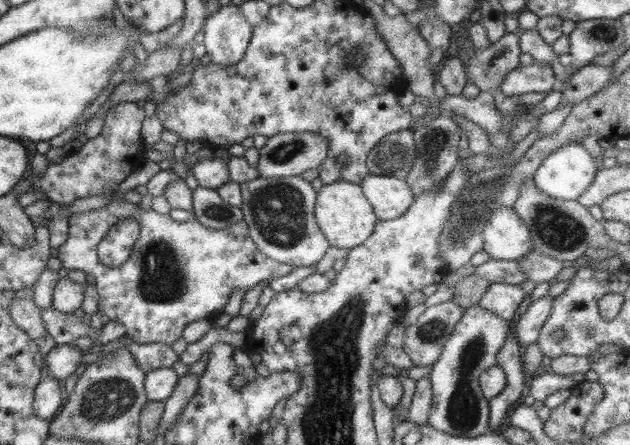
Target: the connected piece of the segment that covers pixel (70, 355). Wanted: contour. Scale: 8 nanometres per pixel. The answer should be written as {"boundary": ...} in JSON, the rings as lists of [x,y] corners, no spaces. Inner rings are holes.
{"boundary":[[[55,344],[45,355],[45,367],[49,377],[63,380],[69,377],[81,363],[82,351],[69,344]]]}

